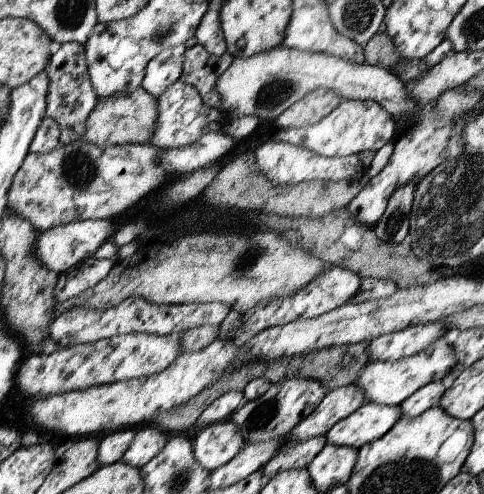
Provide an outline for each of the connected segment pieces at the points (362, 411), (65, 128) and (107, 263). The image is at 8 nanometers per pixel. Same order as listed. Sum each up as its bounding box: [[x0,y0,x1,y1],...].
[[327,403,402,451],[45,41,97,145],[53,259,114,302]]

